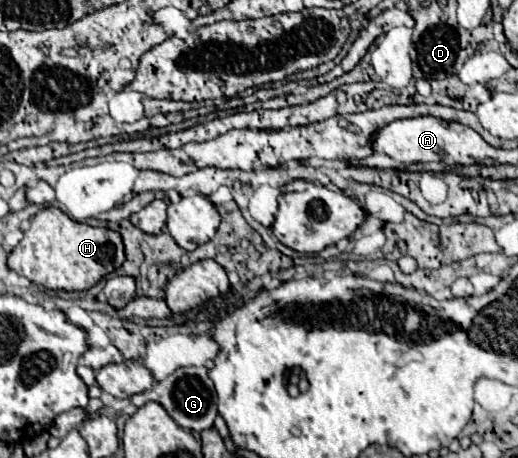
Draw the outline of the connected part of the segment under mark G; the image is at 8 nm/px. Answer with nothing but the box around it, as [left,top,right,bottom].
[129,362,217,432]

